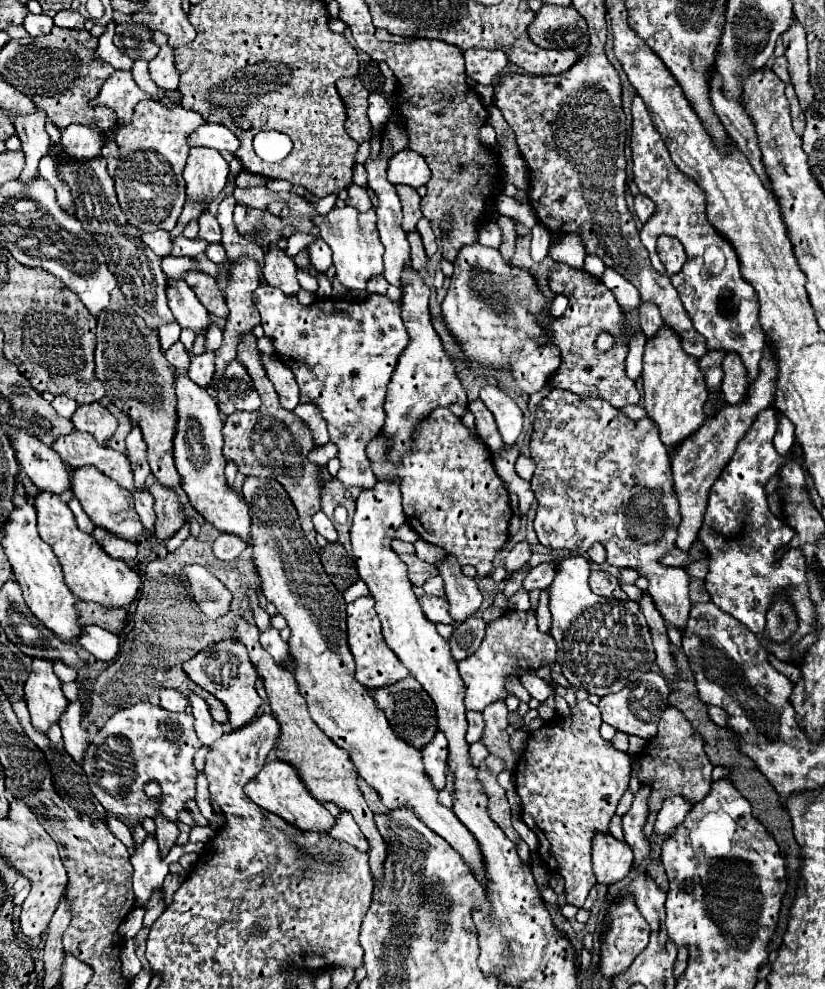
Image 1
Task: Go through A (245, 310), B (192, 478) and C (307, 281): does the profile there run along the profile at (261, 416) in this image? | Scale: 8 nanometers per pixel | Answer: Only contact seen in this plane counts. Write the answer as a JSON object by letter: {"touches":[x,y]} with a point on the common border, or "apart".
{"A":{"touches":[239,342]},"B":{"touches":[222,440]},"C":"apart"}

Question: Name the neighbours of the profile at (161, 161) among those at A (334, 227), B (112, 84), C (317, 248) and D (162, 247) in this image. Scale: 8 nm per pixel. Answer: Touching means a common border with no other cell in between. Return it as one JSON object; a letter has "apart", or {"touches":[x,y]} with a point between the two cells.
{"A":"apart","B":{"touches":[143,100]},"C":"apart","D":{"touches":[155,230]}}

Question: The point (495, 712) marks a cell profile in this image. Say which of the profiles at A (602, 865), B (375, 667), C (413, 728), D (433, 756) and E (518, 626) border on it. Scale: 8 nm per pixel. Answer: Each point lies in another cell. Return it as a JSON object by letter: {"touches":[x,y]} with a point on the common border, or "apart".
{"A":"apart","B":"apart","C":"apart","D":"apart","E":{"touches":[492,703]}}

